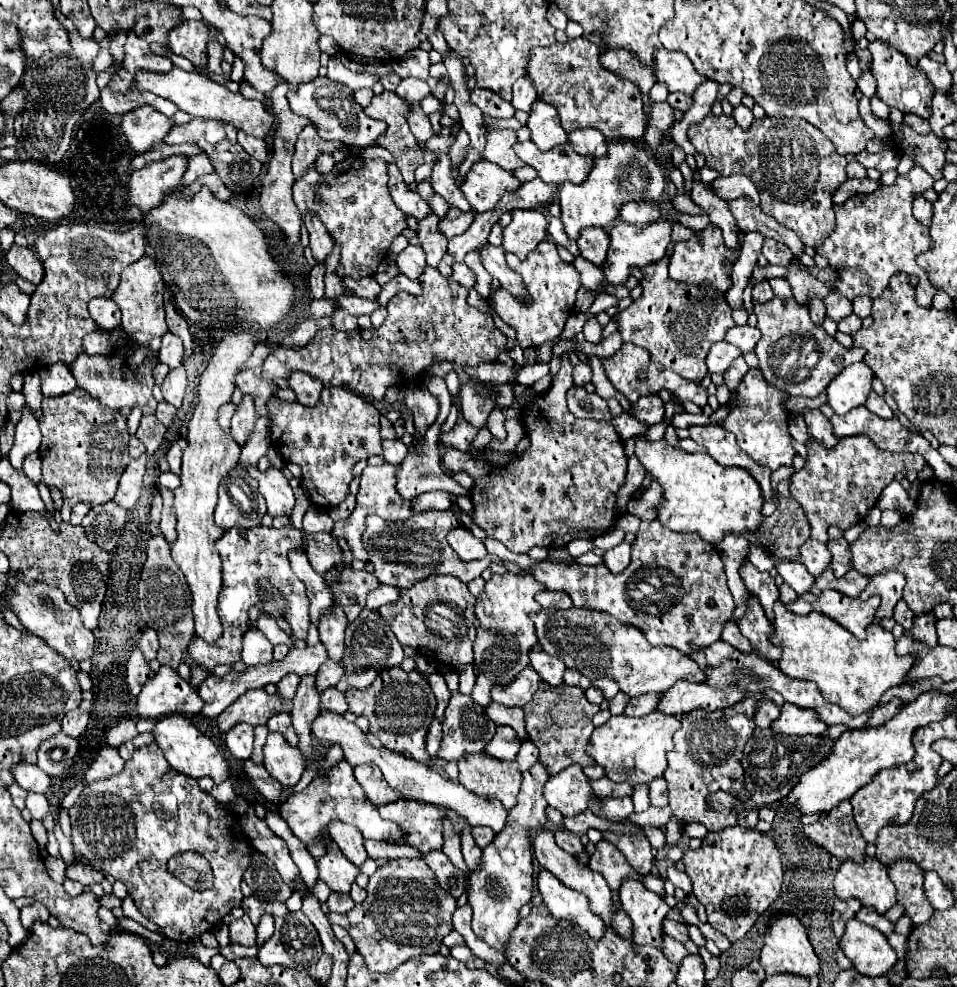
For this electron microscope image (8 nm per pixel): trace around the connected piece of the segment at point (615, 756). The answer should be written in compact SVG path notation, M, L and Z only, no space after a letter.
M652 712L642 718L624 716L624 724L602 724L594 728L586 752L594 758L612 782L626 782L632 788L650 784L666 770L666 752L672 750L672 734L680 728L680 720L662 712Z

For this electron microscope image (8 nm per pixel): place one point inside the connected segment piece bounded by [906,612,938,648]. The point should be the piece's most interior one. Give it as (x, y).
(924, 628)

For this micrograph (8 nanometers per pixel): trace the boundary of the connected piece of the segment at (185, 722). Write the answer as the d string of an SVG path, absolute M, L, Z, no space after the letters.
M166 716L164 720L158 720L154 730L154 742L164 752L164 758L168 760L170 768L174 768L180 774L186 774L190 778L202 778L210 776L214 782L222 782L230 778L230 762L226 760L224 752L208 738L204 736L186 716Z

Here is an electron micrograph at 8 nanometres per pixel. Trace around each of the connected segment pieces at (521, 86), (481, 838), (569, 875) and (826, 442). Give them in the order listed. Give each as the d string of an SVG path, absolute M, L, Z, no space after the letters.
M522 76L522 78L514 84L514 98L512 98L514 108L528 112L530 106L532 106L532 102L534 102L536 98L538 98L536 86L532 86L530 76Z
M476 826L476 828L472 828L472 836L474 836L474 840L476 840L476 844L478 844L480 848L486 848L486 844L490 844L496 834L492 832L492 828Z
M538 830L538 832L534 834L532 848L534 848L534 856L536 856L536 860L540 862L540 866L544 866L544 868L548 868L552 874L556 874L562 884L566 884L566 886L570 886L570 888L574 888L574 890L578 890L578 892L582 892L582 894L586 894L586 896L590 898L592 912L600 914L600 916L604 918L604 922L606 922L610 928L614 928L622 938L630 940L628 932L632 932L632 922L624 916L624 910L622 910L622 908L620 908L618 912L612 910L612 892L610 892L606 880L604 880L598 872L588 870L588 866L578 864L578 860L576 860L574 856L570 856L568 852L564 852L562 848L558 848L556 842L554 842L554 834L552 834L550 830Z
M804 410L804 420L808 424L808 430L816 442L820 442L824 448L832 450L838 444L838 438L832 432L830 420L820 410Z

